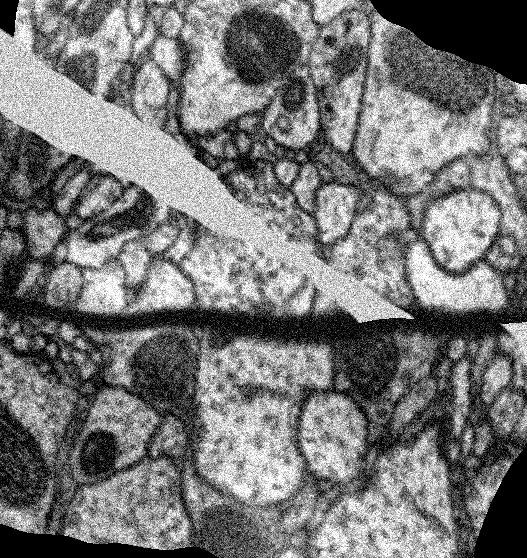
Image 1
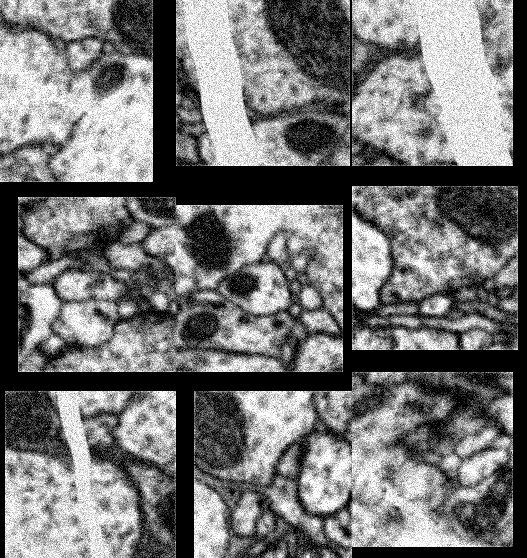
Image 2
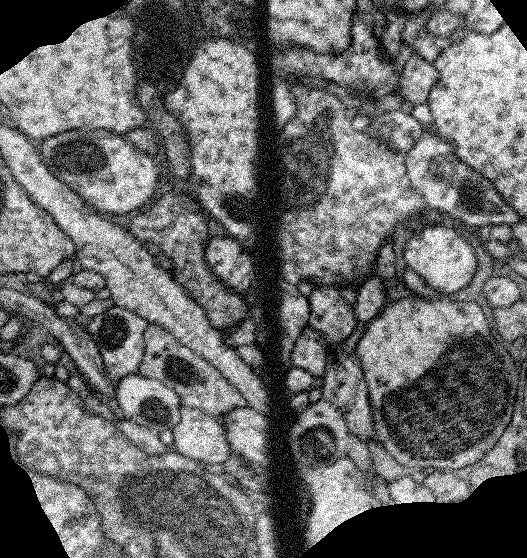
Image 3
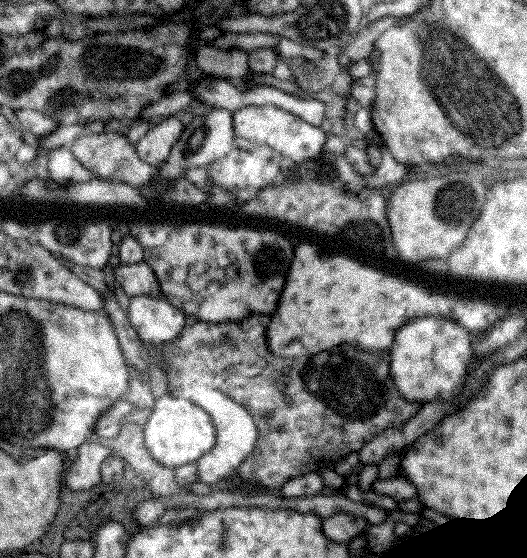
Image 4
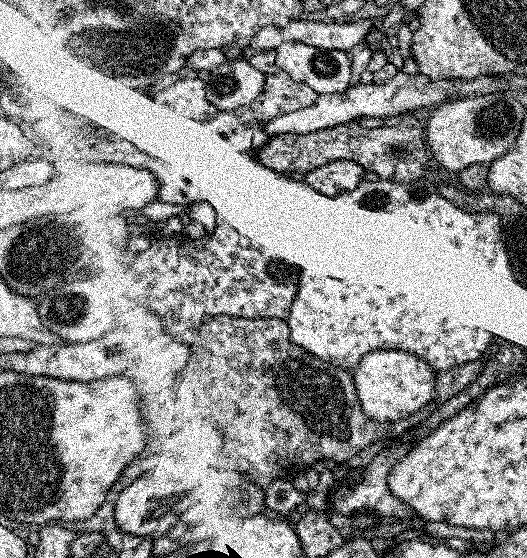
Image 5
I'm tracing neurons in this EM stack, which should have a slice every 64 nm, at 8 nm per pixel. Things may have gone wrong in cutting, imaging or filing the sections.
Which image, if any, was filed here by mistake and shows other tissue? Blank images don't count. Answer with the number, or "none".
none

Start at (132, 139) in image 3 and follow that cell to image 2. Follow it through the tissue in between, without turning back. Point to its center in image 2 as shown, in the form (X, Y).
(96, 434)

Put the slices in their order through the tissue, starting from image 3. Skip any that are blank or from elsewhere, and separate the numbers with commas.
3, 5, 4, 1, 2

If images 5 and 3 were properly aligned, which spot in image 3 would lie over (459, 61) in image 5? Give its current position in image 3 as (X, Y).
(44, 223)

